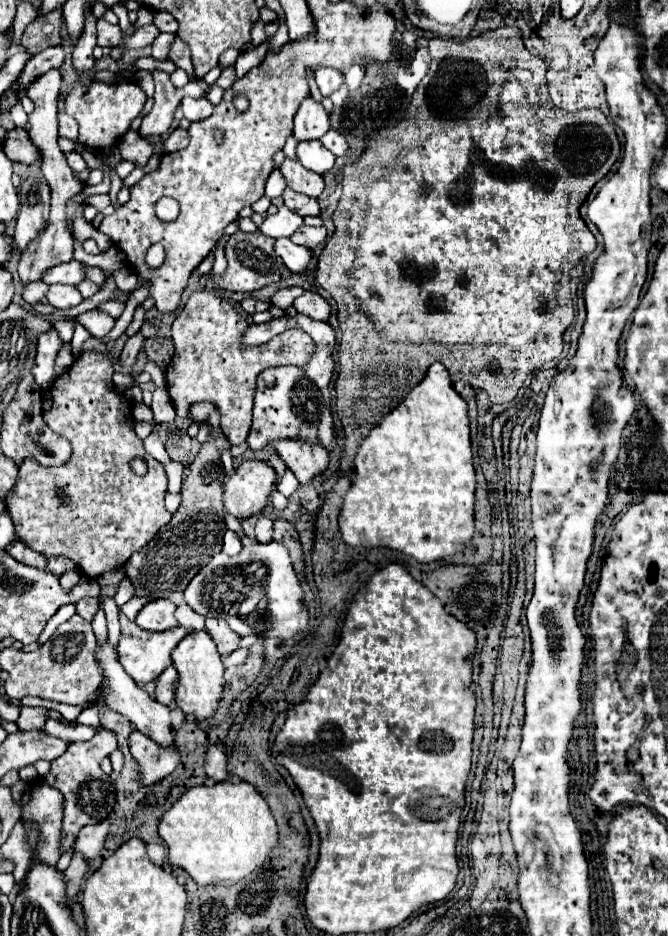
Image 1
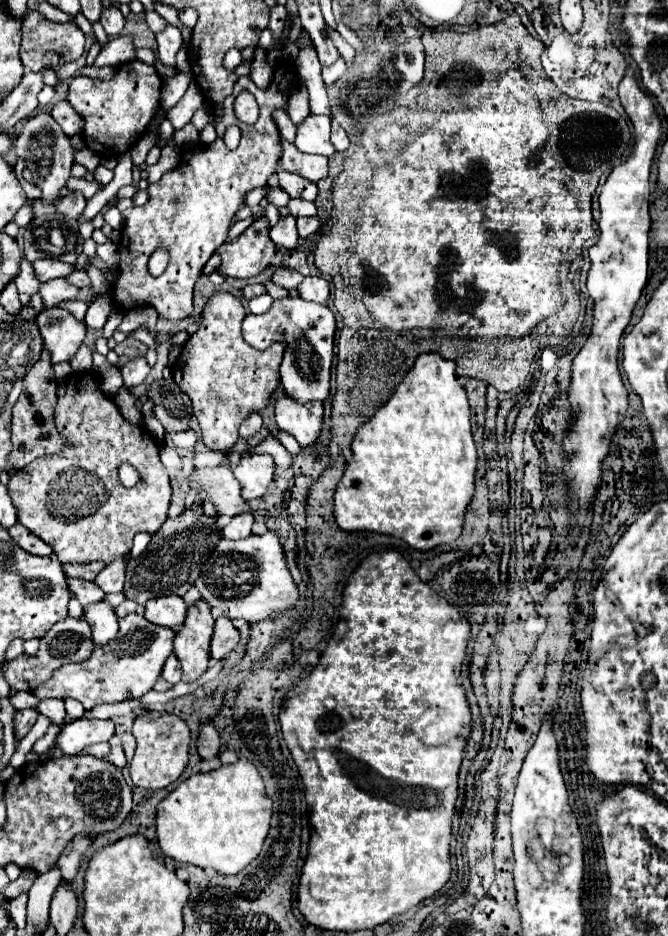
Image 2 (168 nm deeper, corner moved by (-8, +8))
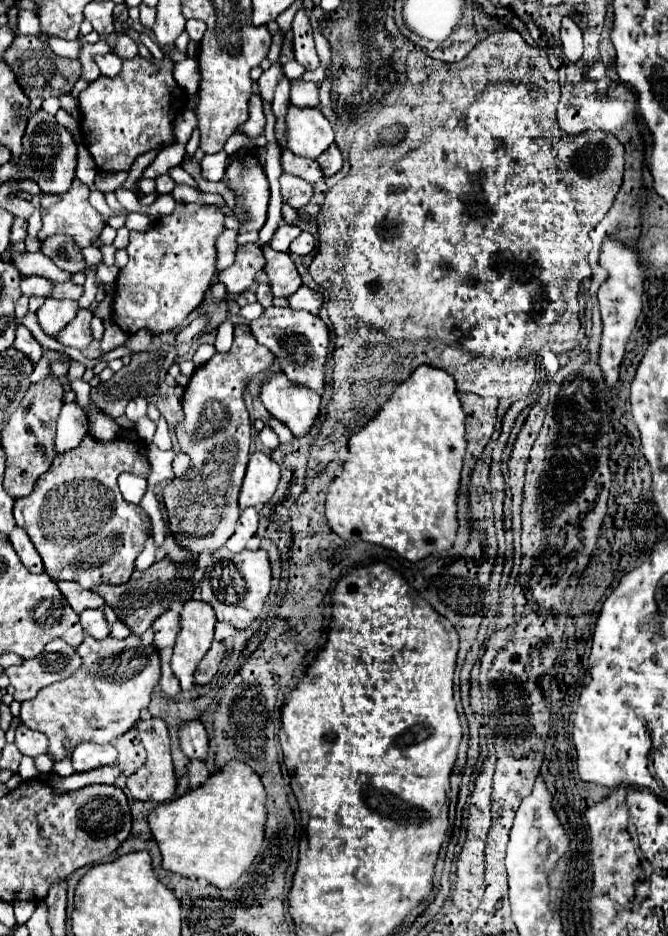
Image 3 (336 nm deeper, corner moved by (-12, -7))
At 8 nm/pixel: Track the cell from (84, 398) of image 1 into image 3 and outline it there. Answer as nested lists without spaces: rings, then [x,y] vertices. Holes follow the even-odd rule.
[[[88,435],[78,449],[66,451],[64,455],[54,457],[52,467],[40,475],[36,481],[34,491],[28,497],[14,501],[14,519],[16,525],[22,527],[34,547],[38,549],[44,571],[56,579],[56,581],[74,581],[82,585],[84,589],[96,591],[94,585],[106,583],[106,585],[120,585],[126,583],[134,571],[134,561],[144,549],[144,543],[148,539],[148,519],[142,507],[132,505],[124,501],[120,489],[118,489],[118,475],[120,473],[134,473],[146,477],[150,473],[150,463],[146,459],[146,445],[142,441],[130,441],[124,437],[118,437],[116,441],[102,443]],[[100,555],[106,559],[100,565],[92,565],[90,557]]]

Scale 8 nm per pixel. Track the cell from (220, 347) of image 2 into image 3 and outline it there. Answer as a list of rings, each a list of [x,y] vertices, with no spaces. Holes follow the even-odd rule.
[[[236,325],[232,349],[228,353],[216,353],[206,365],[198,367],[188,387],[184,389],[184,397],[182,397],[184,421],[174,427],[174,433],[176,433],[180,451],[190,457],[190,469],[182,477],[174,477],[164,487],[162,495],[164,495],[166,513],[168,513],[170,535],[174,535],[180,547],[184,547],[196,557],[206,551],[212,551],[212,545],[224,545],[230,539],[238,523],[238,517],[240,517],[238,493],[240,493],[242,479],[246,473],[248,453],[250,453],[250,443],[252,443],[252,421],[244,405],[244,389],[252,375],[272,367],[272,363],[274,363],[274,355],[264,345],[256,343],[250,327]]]

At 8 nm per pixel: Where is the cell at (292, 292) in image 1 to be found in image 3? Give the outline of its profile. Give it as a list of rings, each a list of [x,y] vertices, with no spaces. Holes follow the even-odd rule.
[[[264,247],[264,257],[266,257],[266,275],[268,275],[268,283],[270,283],[270,291],[274,297],[288,297],[292,295],[292,291],[296,291],[302,281],[300,275],[296,271],[294,261],[290,259],[288,253],[280,253],[274,251],[272,247]]]

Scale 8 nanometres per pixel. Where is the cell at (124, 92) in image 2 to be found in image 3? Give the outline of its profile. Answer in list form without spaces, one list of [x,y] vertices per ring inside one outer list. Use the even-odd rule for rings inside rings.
[[[136,55],[134,59],[124,61],[124,67],[120,75],[116,77],[98,77],[94,83],[90,83],[82,93],[80,93],[80,103],[82,103],[82,123],[84,127],[84,143],[94,157],[96,165],[100,171],[106,173],[118,173],[118,171],[128,171],[134,159],[150,149],[158,149],[162,145],[172,145],[176,143],[174,137],[174,117],[180,107],[186,105],[188,95],[186,91],[174,81],[172,77],[172,67],[174,61],[166,55],[162,61],[158,59],[144,59]]]

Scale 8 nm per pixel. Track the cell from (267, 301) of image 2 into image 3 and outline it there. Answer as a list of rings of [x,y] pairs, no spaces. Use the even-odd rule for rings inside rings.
[[[252,303],[252,305],[244,305],[244,307],[240,307],[240,315],[244,317],[244,319],[248,319],[248,321],[254,321],[254,319],[258,319],[260,315],[262,315],[262,305],[260,303]]]

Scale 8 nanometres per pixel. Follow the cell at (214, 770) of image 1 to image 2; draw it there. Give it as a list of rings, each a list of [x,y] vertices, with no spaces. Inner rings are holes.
[[[204,724],[200,728],[198,754],[200,754],[200,758],[212,760],[212,758],[218,758],[218,752],[220,752],[220,734],[212,724]]]

